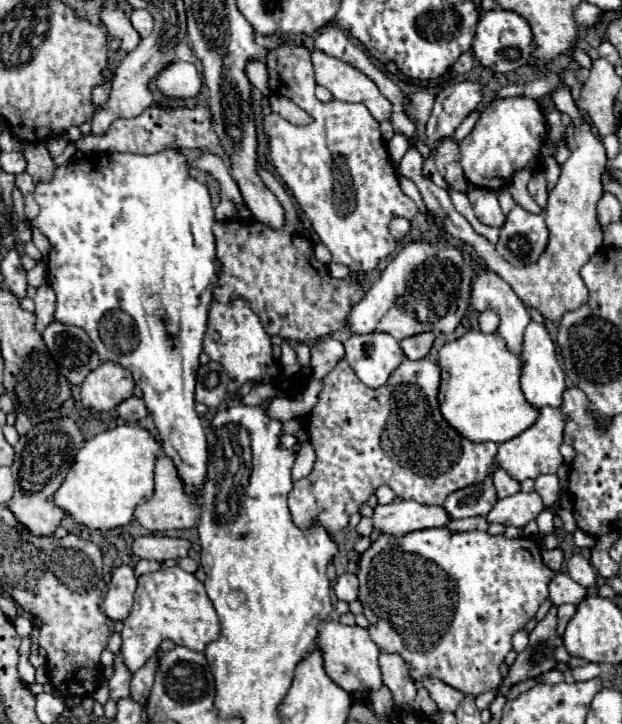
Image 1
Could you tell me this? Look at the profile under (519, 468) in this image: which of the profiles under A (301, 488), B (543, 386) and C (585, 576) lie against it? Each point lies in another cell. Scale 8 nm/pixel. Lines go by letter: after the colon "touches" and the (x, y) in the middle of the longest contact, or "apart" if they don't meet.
A: touches (495, 454)
B: touches (551, 406)
C: apart

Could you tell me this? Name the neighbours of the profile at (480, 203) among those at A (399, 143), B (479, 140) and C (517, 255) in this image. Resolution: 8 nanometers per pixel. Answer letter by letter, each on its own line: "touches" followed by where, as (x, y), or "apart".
A: apart
B: touches (485, 187)
C: touches (503, 223)

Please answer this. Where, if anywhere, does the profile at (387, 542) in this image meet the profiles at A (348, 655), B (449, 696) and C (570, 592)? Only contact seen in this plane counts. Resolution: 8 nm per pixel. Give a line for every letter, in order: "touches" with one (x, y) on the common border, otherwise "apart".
A: touches (373, 641)
B: touches (444, 683)
C: touches (548, 584)

